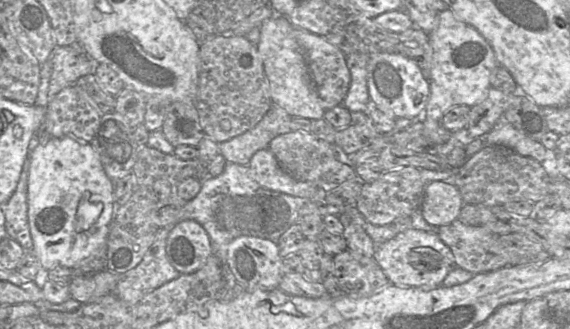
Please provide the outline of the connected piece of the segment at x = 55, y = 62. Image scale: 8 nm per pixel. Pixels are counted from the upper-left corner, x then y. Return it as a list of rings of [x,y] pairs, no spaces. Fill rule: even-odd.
[[[75,43],[57,46],[51,57],[52,74],[49,82],[48,102],[62,89],[71,86],[87,74],[94,74],[99,64]]]

